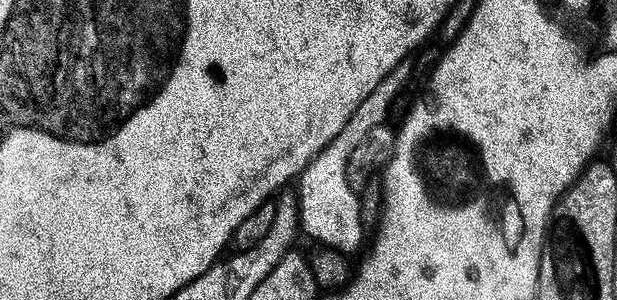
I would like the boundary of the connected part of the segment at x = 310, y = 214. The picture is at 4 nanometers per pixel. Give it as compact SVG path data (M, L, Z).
M411 58L403 60L394 71L386 75L374 91L355 108L338 135L326 148L317 153L314 160L300 174L296 183L296 194L300 207L301 232L318 240L319 244L343 253L351 253L350 251L359 247L364 238L360 223L359 194L348 185L346 175L348 159L372 128L385 122L384 119L396 95L405 87L412 73L412 64Z

